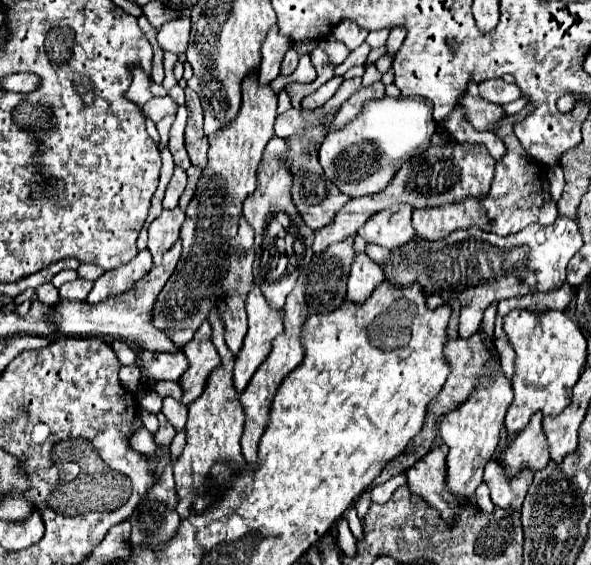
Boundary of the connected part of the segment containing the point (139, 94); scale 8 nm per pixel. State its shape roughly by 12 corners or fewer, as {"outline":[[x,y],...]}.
{"outline":[[134,67],[128,97],[144,105],[150,95],[150,77]]}

